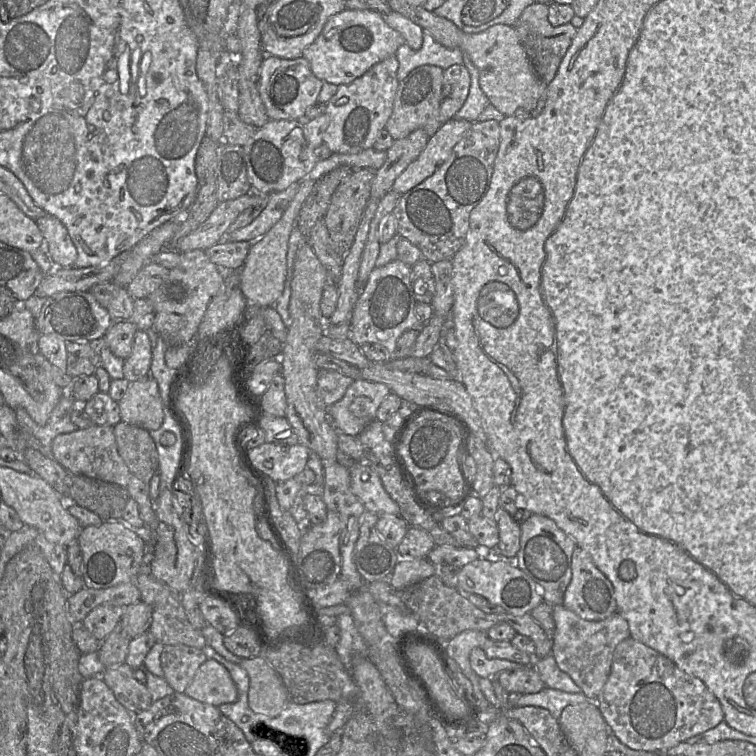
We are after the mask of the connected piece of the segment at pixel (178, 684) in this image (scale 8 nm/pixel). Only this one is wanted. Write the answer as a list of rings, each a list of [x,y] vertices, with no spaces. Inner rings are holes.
[[[183,644],[166,645],[161,652],[160,661],[161,668],[164,673],[164,679],[177,693],[183,693],[192,681],[195,673],[202,663],[208,658],[201,649],[189,647]]]

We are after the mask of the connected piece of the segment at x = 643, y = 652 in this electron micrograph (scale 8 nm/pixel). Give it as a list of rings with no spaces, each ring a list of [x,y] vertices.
[[[631,637],[621,641],[614,650],[609,677],[595,701],[605,722],[621,743],[633,750],[654,754],[664,754],[724,720],[719,700],[699,678],[686,673],[660,652]]]

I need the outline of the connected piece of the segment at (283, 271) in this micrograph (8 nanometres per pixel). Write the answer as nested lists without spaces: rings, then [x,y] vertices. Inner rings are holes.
[[[305,178],[281,219],[263,237],[251,242],[249,254],[239,270],[239,286],[250,307],[271,307],[282,296],[287,276],[288,242],[297,226],[302,205],[310,195],[315,181]]]

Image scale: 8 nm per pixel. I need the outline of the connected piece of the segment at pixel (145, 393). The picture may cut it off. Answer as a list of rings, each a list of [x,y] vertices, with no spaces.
[[[150,375],[130,382],[126,394],[118,402],[121,420],[144,428],[157,430],[164,419],[164,404],[158,383]]]

